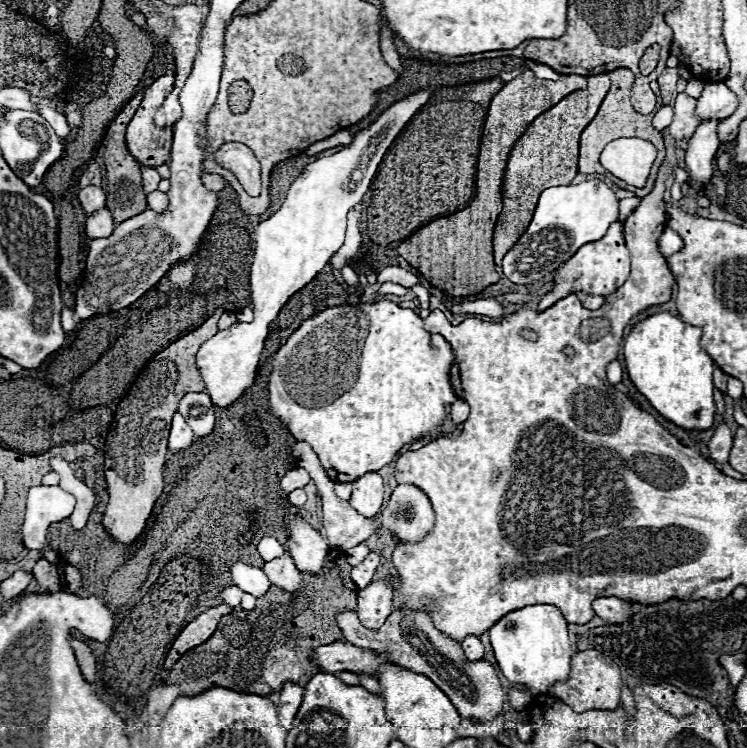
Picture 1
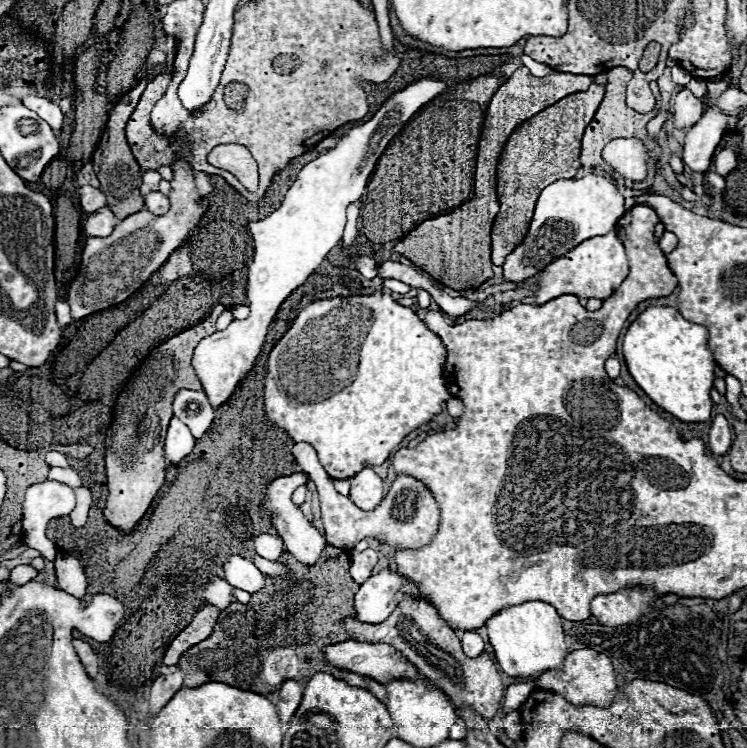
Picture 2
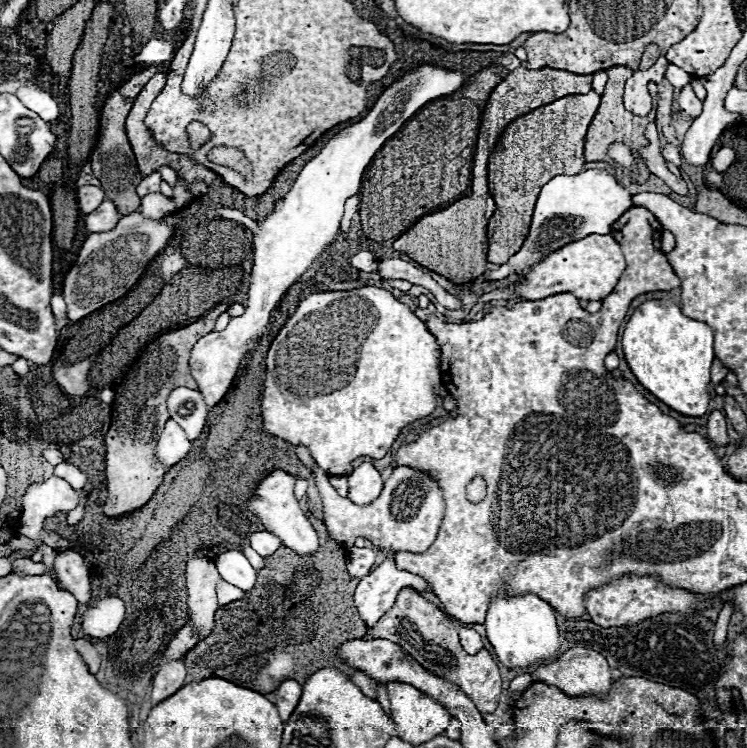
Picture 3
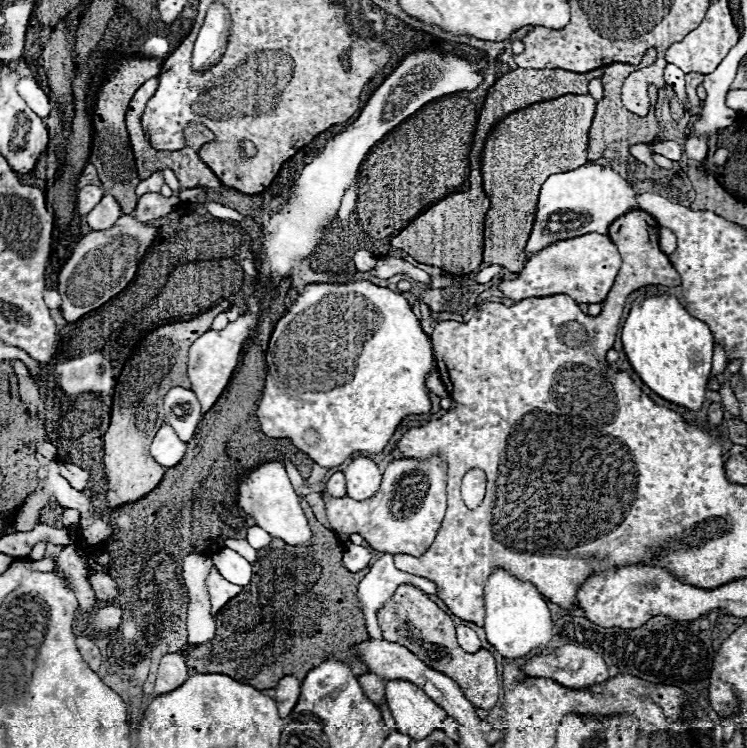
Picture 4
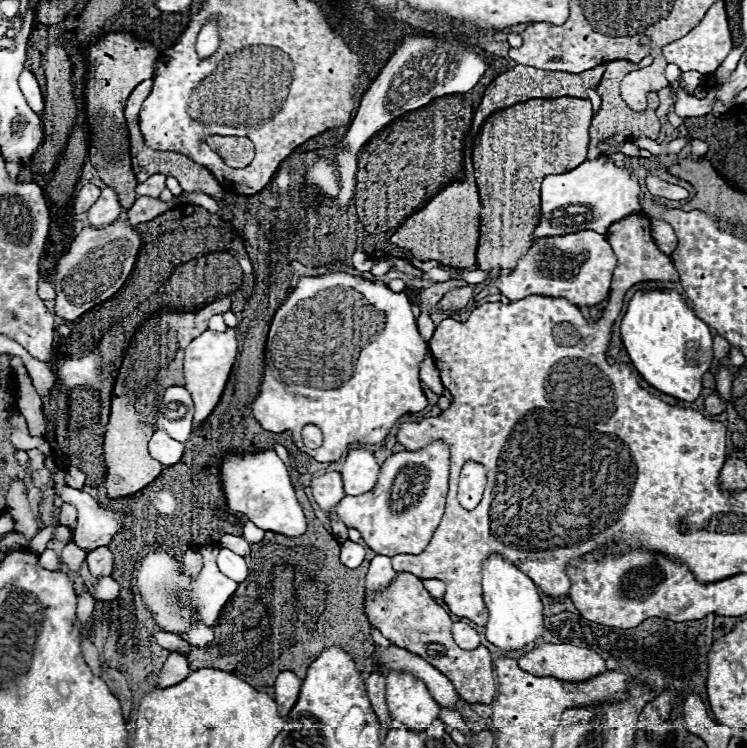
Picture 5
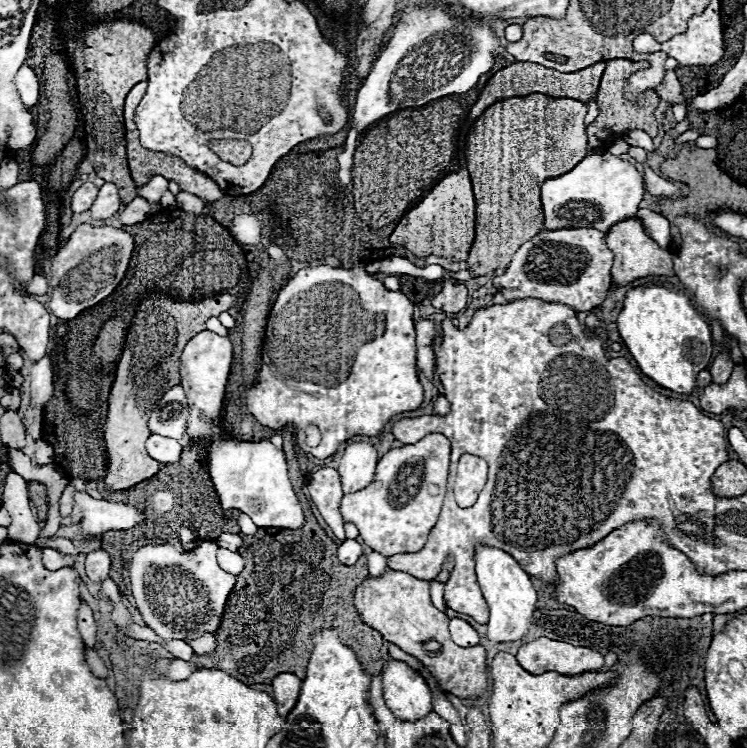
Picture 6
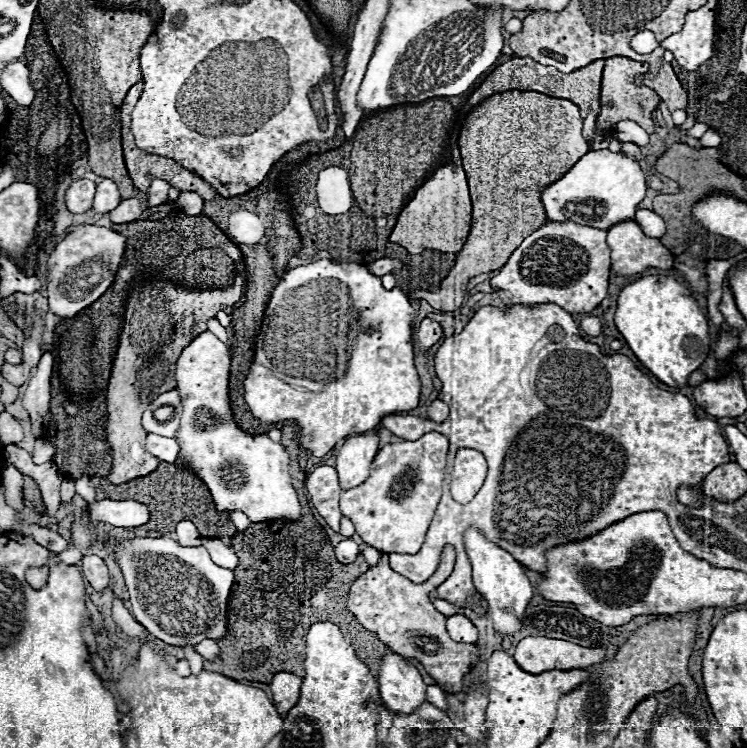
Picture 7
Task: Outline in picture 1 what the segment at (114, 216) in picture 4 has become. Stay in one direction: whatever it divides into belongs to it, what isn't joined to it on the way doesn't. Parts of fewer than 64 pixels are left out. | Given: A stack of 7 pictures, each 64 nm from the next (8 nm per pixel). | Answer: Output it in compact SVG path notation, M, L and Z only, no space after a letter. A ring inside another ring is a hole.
M102 208L98 212L92 212L88 218L86 218L86 234L88 238L106 238L114 232L114 220L112 220L112 214Z

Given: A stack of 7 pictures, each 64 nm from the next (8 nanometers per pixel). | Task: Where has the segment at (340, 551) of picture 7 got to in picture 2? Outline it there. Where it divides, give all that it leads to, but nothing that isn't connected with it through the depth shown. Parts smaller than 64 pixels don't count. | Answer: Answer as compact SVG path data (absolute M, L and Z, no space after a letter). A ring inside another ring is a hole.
M368 548L364 552L350 550L350 574L352 574L352 578L358 584L362 584L372 574L372 568L376 566L376 562L378 562L378 552L374 552L372 548Z

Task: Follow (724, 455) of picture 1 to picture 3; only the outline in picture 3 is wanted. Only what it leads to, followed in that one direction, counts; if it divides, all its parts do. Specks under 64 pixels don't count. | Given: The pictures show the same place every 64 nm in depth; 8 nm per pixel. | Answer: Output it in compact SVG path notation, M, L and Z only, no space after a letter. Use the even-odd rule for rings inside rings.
M712 410L708 418L708 438L712 440L714 446L724 446L728 444L728 434L726 434L726 418L720 410Z

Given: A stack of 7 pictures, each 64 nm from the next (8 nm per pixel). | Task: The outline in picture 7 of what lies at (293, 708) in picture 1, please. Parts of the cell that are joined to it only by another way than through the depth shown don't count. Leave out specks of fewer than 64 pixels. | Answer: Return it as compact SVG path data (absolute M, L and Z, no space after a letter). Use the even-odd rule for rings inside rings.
M278 672L272 682L270 682L270 688L272 688L272 700L274 700L274 706L276 710L286 716L290 708L294 708L298 704L298 698L300 698L300 686L302 686L302 678L290 674L290 672Z

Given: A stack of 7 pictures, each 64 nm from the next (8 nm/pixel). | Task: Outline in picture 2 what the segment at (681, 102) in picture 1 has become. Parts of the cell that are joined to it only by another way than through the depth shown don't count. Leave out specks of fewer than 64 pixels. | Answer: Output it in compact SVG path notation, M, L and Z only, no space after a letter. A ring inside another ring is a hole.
M688 88L674 96L674 126L676 128L690 128L694 126L704 112L704 104L700 98L692 96Z

